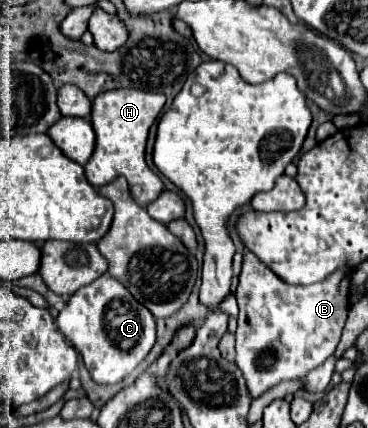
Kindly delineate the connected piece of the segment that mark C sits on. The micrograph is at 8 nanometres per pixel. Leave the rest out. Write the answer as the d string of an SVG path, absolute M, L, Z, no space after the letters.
M109 273L73 293L55 319L59 331L81 353L97 383L117 383L127 377L153 349L155 317Z

